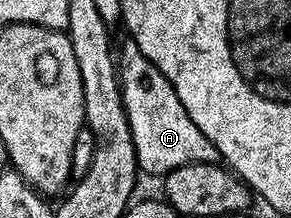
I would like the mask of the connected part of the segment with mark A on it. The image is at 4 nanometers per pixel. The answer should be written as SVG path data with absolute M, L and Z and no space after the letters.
M131 37L125 38L125 43L118 47L118 78L137 165L143 174L163 177L182 165L214 163L220 159L210 137L190 121L190 113L186 113L186 105L178 101L174 85L162 77Z

